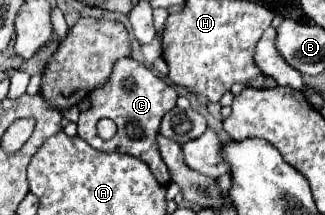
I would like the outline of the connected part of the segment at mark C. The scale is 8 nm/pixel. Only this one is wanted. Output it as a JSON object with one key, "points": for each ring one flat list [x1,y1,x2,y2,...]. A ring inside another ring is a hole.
{"points":[[126,57,126,59,116,61,114,71,112,71,110,79,106,81,106,85,92,91,88,95,88,99,90,99,90,109,82,111,80,119,78,119,78,137,88,141,94,149,134,155,152,169,158,183,162,183,162,185,170,183,170,173,168,173,166,163,160,157,160,151,156,149,156,139,160,135,158,133,160,119,164,117,164,113,168,109,176,107,178,91,172,85,168,85,166,81,162,81,158,75,154,75,152,69,144,67,142,63,134,61,132,57],[102,117,108,117,118,125,118,131,110,141,100,139,96,133,96,123]]}

